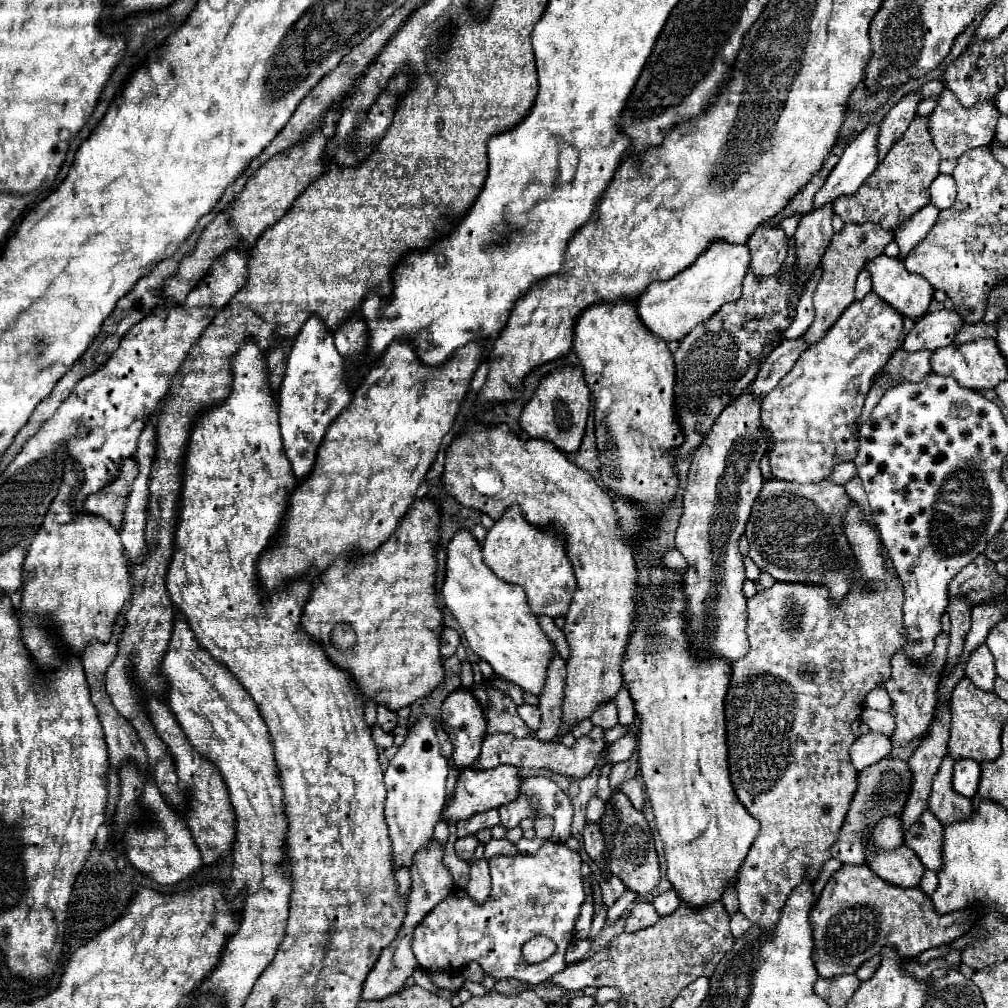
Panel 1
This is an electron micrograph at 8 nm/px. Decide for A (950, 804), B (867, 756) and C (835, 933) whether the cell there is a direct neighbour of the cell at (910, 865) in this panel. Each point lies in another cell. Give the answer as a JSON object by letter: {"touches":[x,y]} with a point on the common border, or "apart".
{"A":"apart","B":"apart","C":{"touches":[886,880]}}

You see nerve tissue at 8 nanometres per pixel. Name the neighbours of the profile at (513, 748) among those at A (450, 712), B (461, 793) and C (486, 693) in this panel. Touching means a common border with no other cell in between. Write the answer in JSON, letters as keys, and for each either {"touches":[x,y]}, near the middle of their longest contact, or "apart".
{"A":{"touches":[480,748]},"B":{"touches":[496,766]},"C":{"touches":[512,733]}}

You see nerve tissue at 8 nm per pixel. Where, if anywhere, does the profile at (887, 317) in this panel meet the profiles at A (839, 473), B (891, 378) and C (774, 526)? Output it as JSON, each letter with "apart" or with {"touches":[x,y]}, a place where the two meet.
{"A":{"touches":[837,464]},"B":{"touches":[861,407]},"C":{"touches":[798,482]}}

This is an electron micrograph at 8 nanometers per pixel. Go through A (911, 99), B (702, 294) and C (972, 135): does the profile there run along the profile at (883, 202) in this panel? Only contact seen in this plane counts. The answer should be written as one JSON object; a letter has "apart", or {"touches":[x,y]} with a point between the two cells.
{"A":{"touches":[898,138]},"B":"apart","C":{"touches":[931,139]}}

